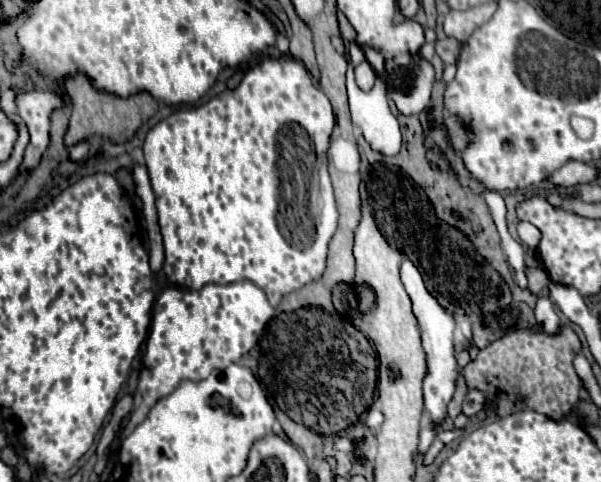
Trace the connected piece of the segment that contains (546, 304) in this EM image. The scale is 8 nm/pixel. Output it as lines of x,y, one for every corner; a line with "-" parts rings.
538,296
538,304
536,304
536,320
538,324
542,324
544,332
554,336
554,334
560,334
562,332
562,322
560,322
560,316
556,314
554,310
554,304
550,298
546,296

